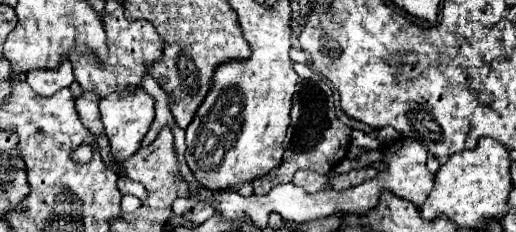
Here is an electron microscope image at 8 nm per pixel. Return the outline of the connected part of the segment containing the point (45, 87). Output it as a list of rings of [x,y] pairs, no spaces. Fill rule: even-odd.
[[[64,60],[64,64],[56,70],[40,70],[30,74],[30,86],[40,96],[52,96],[60,88],[68,88],[72,82],[74,82],[74,74],[68,60]]]

